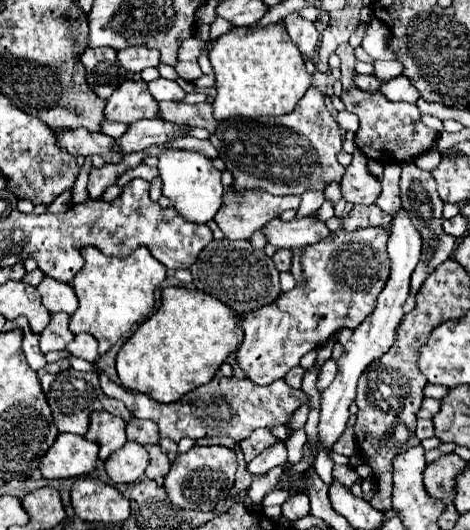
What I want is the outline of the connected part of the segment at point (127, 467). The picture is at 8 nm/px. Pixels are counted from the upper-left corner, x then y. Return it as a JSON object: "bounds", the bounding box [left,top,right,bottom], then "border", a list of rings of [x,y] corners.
{"bounds":[104,441,148,483],"border":[[[126,441],[124,447],[114,451],[104,463],[108,477],[116,483],[138,481],[144,475],[146,467],[148,467],[148,453],[142,445],[134,441]]]}

